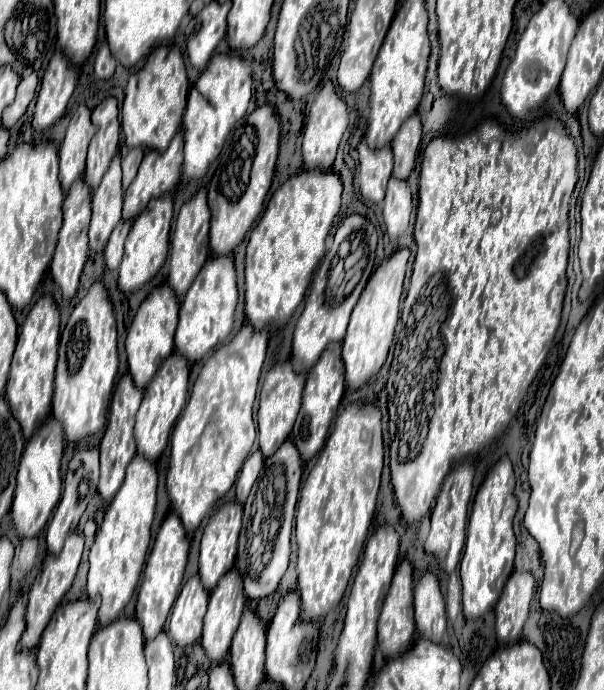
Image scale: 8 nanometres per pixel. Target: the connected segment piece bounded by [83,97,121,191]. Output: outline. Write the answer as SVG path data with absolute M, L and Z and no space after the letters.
M109 97L103 103L99 103L93 109L93 117L91 117L93 125L97 127L97 133L91 141L89 147L89 155L87 155L87 169L85 169L85 183L91 187L91 191L95 191L103 179L103 175L109 169L109 163L113 159L113 155L117 153L119 147L119 131L121 131L121 123L119 123L119 109L117 109L117 99Z

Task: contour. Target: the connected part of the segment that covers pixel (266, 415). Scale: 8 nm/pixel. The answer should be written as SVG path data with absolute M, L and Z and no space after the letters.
M291 361L283 365L275 365L263 381L261 393L259 393L259 411L257 411L257 423L259 423L259 445L263 451L263 457L271 457L279 445L289 437L293 423L297 419L299 407L301 407L301 395L305 387L305 375L297 373L291 365Z

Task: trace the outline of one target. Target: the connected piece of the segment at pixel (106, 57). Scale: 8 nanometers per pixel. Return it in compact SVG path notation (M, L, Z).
M103 43L95 55L95 75L99 79L111 79L115 73L115 67L117 67L117 61L113 59L109 45Z

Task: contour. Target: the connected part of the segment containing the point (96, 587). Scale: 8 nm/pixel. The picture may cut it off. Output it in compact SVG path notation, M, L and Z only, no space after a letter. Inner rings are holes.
M135 455L133 461L127 467L125 481L111 501L111 505L105 511L103 525L97 531L97 539L89 553L89 581L87 581L87 593L89 597L99 595L101 607L99 607L99 625L109 625L115 621L125 605L131 601L135 587L139 583L149 543L151 543L151 523L155 515L155 501L157 501L157 469L155 465Z

